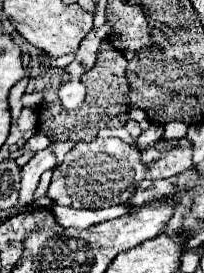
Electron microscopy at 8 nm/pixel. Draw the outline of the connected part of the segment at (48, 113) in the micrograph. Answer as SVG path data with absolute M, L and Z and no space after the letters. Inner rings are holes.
M109 41L101 43L101 51L97 55L95 67L81 75L81 81L87 87L87 95L85 95L83 105L73 111L63 109L59 103L59 97L57 97L61 79L69 79L69 75L65 73L65 69L45 69L45 63L47 63L47 57L31 57L31 63L29 63L31 79L29 79L27 91L39 91L45 95L41 121L43 121L43 131L55 133L51 137L51 141L67 141L67 139L91 141L105 127L123 127L125 125L125 119L127 119L125 113L129 109L129 83L125 77L127 59L123 57L123 53L111 49ZM41 73L45 73L45 75L41 75Z

